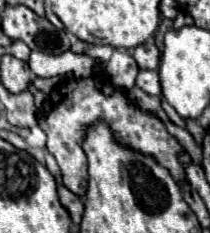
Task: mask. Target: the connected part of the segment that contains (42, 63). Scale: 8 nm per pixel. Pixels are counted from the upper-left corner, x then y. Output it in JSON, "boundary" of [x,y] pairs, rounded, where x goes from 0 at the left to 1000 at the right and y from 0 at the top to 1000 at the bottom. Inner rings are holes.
{"boundary":[[[152,219],[143,296],[171,330],[267,330],[267,322],[343,322],[362,339],[400,339],[457,305],[467,253],[419,227],[343,227],[305,219],[305,236],[229,236],[200,219]]]}

